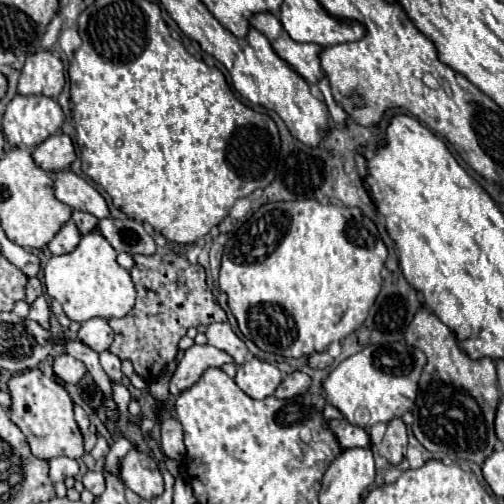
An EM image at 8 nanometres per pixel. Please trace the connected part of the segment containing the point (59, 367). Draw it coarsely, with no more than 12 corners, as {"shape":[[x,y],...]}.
{"shape":[[57,355],[55,375],[65,383],[77,383],[85,367],[71,355]]}

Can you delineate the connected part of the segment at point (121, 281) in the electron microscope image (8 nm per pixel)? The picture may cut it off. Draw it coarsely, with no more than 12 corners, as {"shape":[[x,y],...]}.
{"shape":[[91,231],[45,265],[47,293],[77,323],[125,317],[131,275]]}

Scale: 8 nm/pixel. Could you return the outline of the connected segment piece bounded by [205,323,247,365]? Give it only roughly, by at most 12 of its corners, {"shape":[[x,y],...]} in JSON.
{"shape":[[229,323],[207,329],[209,345],[229,353],[235,365],[247,359],[245,343]]}

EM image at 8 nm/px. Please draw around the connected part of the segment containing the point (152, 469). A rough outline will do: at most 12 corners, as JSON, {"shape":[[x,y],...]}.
{"shape":[[137,449],[121,459],[119,479],[147,501],[163,493],[157,461]]}

